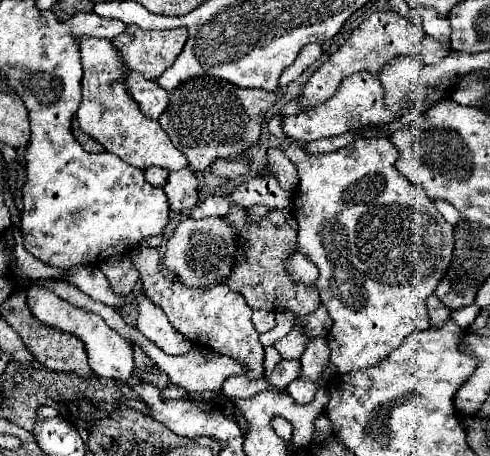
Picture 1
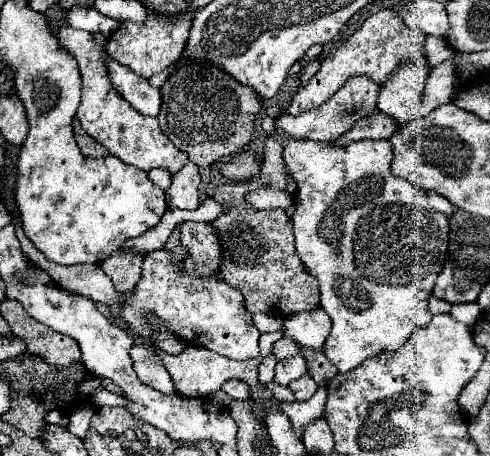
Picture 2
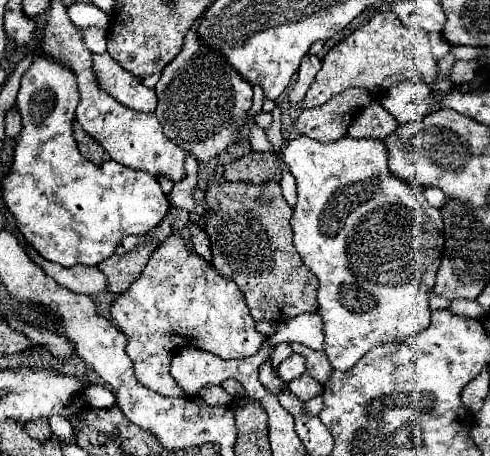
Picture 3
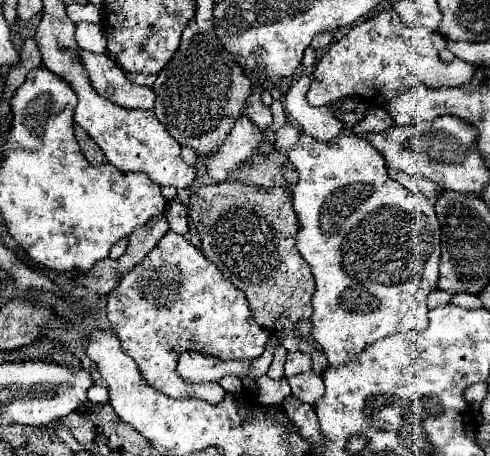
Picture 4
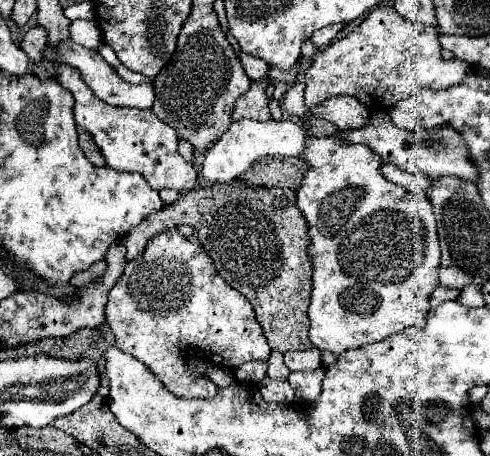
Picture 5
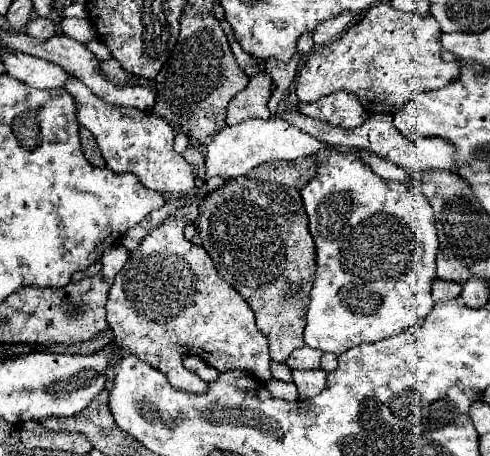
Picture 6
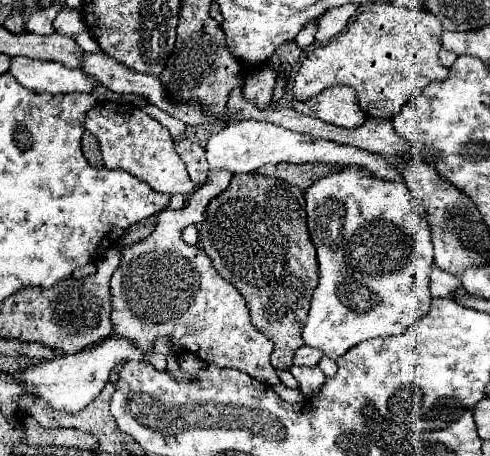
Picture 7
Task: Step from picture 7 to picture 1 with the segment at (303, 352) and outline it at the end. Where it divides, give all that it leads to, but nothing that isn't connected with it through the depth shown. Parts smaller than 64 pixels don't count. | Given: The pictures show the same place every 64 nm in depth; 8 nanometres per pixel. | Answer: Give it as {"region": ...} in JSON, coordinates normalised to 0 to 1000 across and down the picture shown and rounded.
{"region":[[[576,789],[576,794],[543,825],[543,833],[547,833],[559,851],[584,851],[600,829],[608,829],[608,816],[612,816],[608,789],[604,789],[604,794],[584,794],[584,789]]]}

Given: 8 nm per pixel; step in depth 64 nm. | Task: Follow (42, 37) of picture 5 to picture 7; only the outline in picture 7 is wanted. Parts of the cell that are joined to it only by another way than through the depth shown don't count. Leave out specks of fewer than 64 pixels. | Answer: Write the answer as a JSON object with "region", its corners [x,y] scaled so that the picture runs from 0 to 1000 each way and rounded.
{"region":[[[106,13],[106,18],[86,18],[86,22],[73,22],[57,48],[53,48],[53,66],[65,70],[65,75],[106,75],[110,70],[110,39],[118,31],[118,13]]]}

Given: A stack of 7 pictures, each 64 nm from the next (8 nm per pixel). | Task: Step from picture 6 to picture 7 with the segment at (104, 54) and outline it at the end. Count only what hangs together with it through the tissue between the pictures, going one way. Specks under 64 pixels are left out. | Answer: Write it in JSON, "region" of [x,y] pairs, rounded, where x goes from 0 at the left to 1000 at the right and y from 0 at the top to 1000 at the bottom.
{"region":[[[180,68],[165,70],[163,75],[155,75],[155,79],[147,79],[159,92],[159,99],[173,112],[173,114],[208,114],[206,105],[202,103],[200,94],[192,86],[192,81],[180,75]]]}

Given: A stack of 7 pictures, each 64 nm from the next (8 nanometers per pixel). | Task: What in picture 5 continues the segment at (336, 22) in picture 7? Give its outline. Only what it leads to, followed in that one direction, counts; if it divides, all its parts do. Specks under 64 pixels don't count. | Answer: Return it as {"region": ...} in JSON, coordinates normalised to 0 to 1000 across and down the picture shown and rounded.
{"region":[[[678,53],[678,57],[669,57],[669,61],[657,61],[653,70],[641,70],[641,75],[633,79],[637,96],[641,96],[645,105],[669,101],[669,96],[682,88],[682,79],[698,66],[698,57],[702,57],[702,53]]]}

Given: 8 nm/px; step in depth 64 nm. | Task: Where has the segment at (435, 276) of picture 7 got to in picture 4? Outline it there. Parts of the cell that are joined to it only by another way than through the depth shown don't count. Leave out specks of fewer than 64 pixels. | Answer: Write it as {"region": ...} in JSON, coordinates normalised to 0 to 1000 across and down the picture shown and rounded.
{"region":[[[886,636],[886,640],[873,649],[873,675],[910,671],[910,667],[918,667],[918,658],[922,658],[922,645],[914,645],[914,640],[898,640],[898,636]]]}

